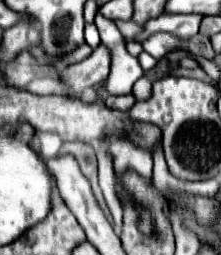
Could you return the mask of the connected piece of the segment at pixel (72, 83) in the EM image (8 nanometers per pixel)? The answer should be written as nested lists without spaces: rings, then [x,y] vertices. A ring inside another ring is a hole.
[[[100,44],[86,60],[72,64],[68,68],[70,76],[60,76],[60,82],[70,90],[72,96],[82,96],[86,88],[96,86],[98,82],[104,82],[110,72],[110,54]]]

